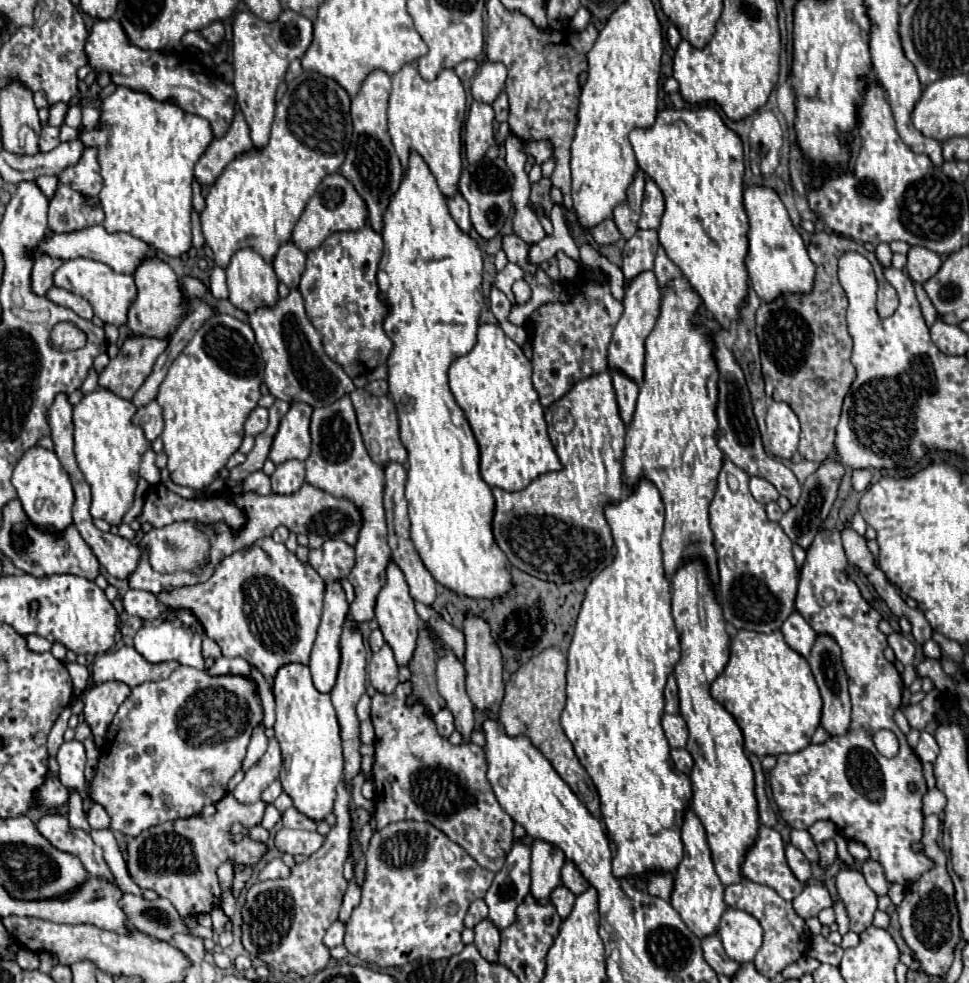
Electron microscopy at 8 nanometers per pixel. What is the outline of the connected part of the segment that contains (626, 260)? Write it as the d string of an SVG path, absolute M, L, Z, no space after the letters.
M637 230L637 234L625 242L623 250L623 276L625 284L629 284L637 274L645 270L653 270L653 258L659 246L659 238L655 230Z

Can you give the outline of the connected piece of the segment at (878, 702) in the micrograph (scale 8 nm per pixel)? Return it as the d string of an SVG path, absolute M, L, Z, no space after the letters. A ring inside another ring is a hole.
M837 530L819 532L817 540L813 542L813 548L809 548L807 560L801 568L795 608L805 616L805 620L811 624L811 628L815 632L829 632L843 650L843 666L849 676L849 694L851 694L851 704L853 704L851 726L845 736L831 736L827 742L809 744L805 750L795 752L795 754L779 754L777 766L769 774L769 784L773 790L773 800L779 808L779 814L791 828L807 830L817 820L829 820L835 824L835 828L839 830L839 834L845 840L855 840L855 842L861 842L863 846L867 846L871 860L875 860L883 866L883 872L885 872L885 878L889 884L897 882L901 886L909 886L911 882L917 882L923 872L927 872L935 866L933 860L929 860L923 854L915 854L911 850L911 844L915 840L921 840L921 836L923 836L921 802L927 792L927 784L925 784L921 762L919 762L915 750L907 744L905 734L893 722L893 712L901 706L903 682L901 682L897 668L883 656L883 650L887 648L887 644L885 644L885 634L879 632L879 628L877 628L881 616L861 596L859 588L847 576L845 568L847 568L847 556L845 556L845 550L841 544L841 534ZM883 728L895 732L899 738L901 748L895 758L881 756L873 744L873 734ZM909 782L915 782L919 786L919 790L909 792L909 788L907 788Z

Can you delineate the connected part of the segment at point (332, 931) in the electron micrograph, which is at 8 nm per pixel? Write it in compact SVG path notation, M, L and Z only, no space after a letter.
M337 920L337 922L327 930L323 942L325 942L325 946L331 950L331 948L343 944L343 936L345 936L345 924L341 924L341 922Z

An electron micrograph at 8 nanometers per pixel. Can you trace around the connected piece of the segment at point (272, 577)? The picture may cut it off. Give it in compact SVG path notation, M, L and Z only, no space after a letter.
M259 538L249 548L243 548L241 552L225 558L205 584L197 584L193 588L179 588L177 592L161 592L159 600L167 606L189 608L203 624L207 636L221 646L223 656L245 658L265 676L265 680L273 688L273 678L279 668L295 662L309 664L309 654L321 622L323 594L325 582L311 568L311 564L301 564L295 554L291 554L283 544L275 542L273 538Z

